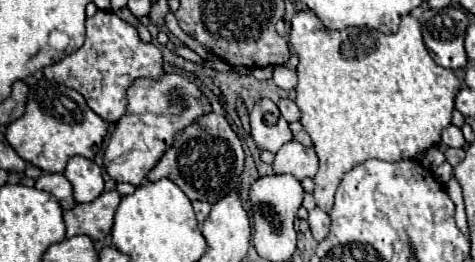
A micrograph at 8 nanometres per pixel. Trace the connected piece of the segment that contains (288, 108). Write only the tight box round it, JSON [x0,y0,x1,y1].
[278,99,300,123]

